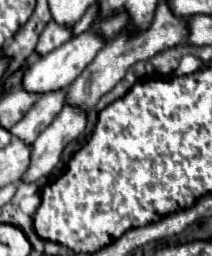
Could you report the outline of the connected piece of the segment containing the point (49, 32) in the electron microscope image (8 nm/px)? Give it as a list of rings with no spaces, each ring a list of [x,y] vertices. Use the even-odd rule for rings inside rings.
[[[51,21],[51,23],[43,29],[35,51],[37,51],[39,55],[47,55],[49,51],[61,47],[61,45],[63,45],[65,41],[69,41],[69,39],[71,39],[71,27],[63,27],[63,25],[57,25],[55,21]]]

